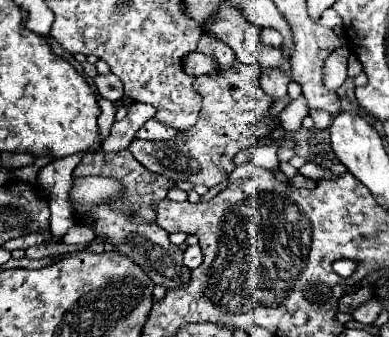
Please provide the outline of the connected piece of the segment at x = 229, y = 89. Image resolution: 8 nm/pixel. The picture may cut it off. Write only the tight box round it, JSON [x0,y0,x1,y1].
[129,61,277,187]

